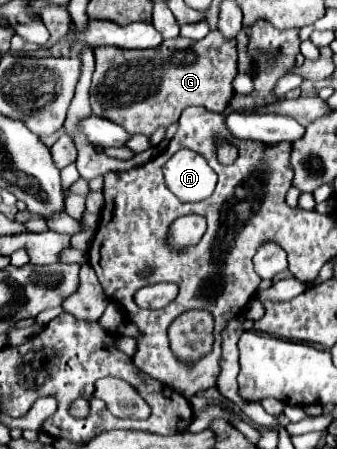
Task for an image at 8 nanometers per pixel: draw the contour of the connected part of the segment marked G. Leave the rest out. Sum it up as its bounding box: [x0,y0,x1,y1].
[90,31,238,135]

